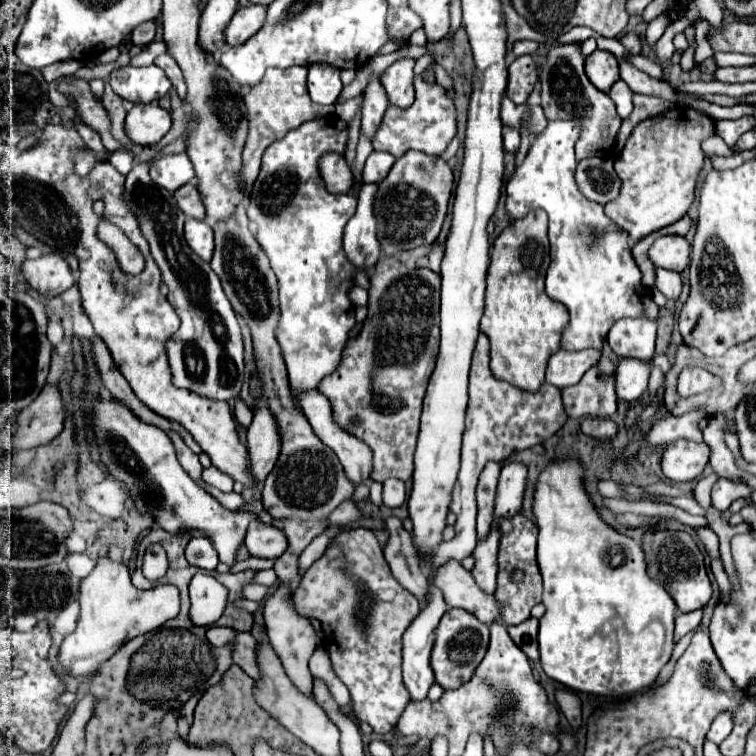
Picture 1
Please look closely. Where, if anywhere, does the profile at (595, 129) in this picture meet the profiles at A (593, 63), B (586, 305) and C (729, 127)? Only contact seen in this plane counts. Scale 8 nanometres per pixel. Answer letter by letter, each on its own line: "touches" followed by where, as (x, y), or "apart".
A: touches (590, 80)
B: touches (579, 135)
C: apart

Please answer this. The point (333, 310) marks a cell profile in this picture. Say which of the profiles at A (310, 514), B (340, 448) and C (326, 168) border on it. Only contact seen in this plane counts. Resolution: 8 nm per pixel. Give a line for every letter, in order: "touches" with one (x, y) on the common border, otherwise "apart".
A: touches (277, 296)
B: touches (305, 390)
C: touches (322, 176)

